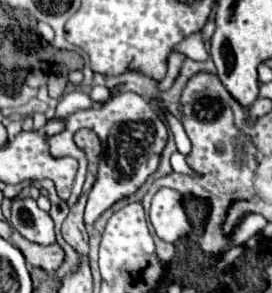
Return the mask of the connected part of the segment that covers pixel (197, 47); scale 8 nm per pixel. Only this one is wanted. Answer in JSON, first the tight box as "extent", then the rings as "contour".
{"extent":[176,34,208,60],"contour":[[[192,34],[192,36],[188,36],[186,40],[182,40],[182,42],[176,46],[176,50],[182,52],[182,54],[186,54],[186,56],[192,58],[192,60],[206,60],[206,58],[208,58],[208,52],[206,52],[206,48],[204,48],[204,42],[202,42],[200,34]]]}

